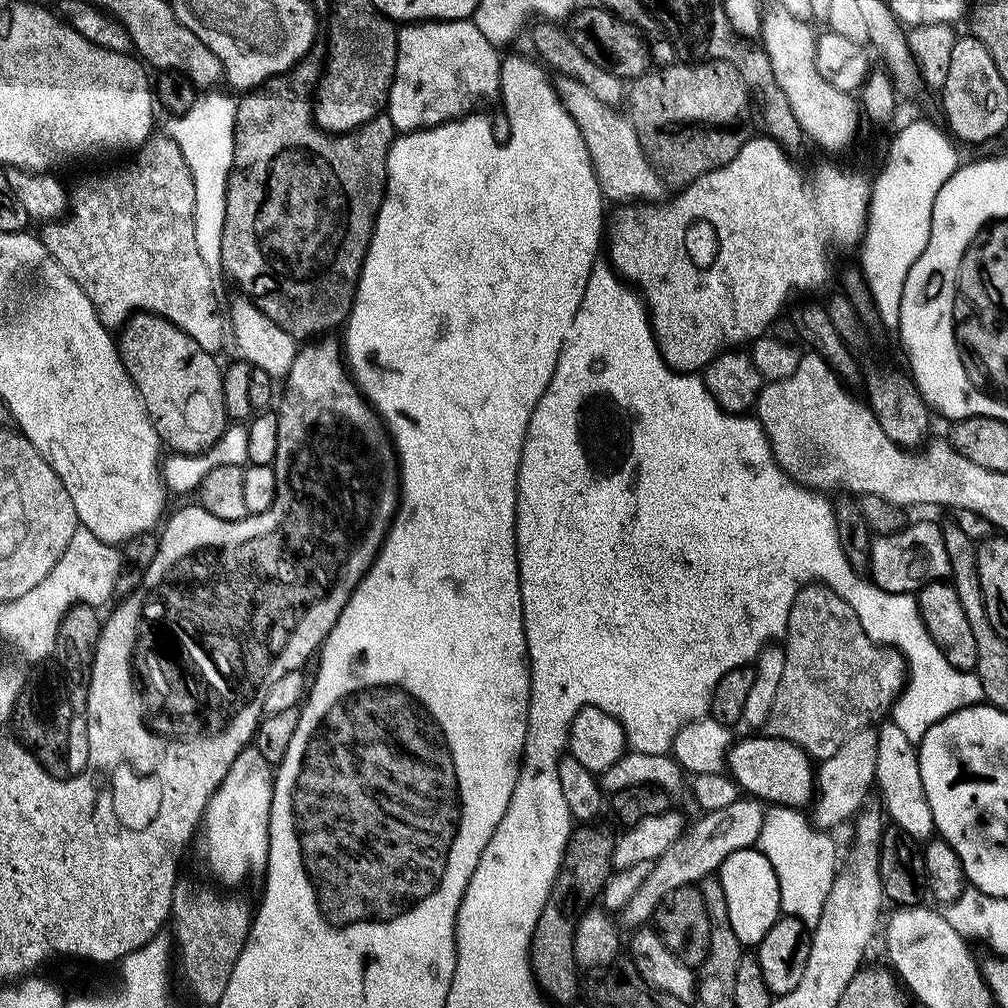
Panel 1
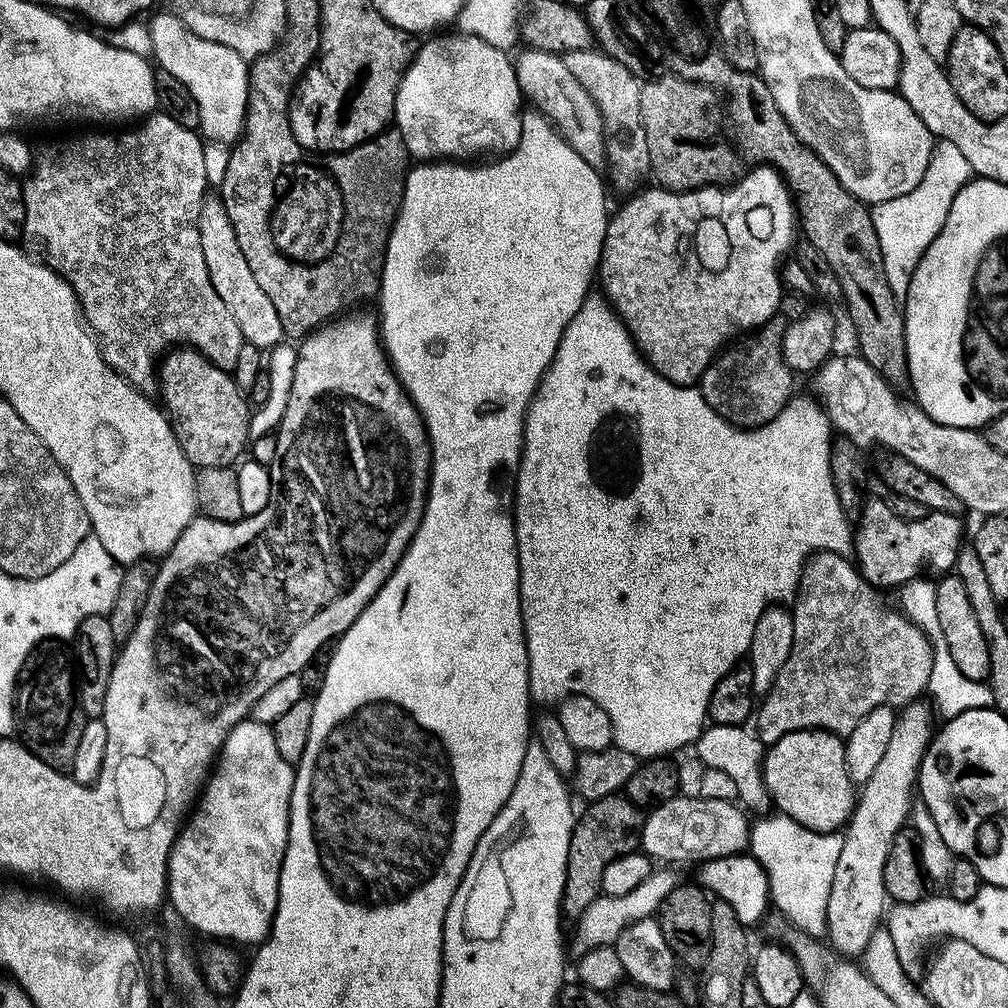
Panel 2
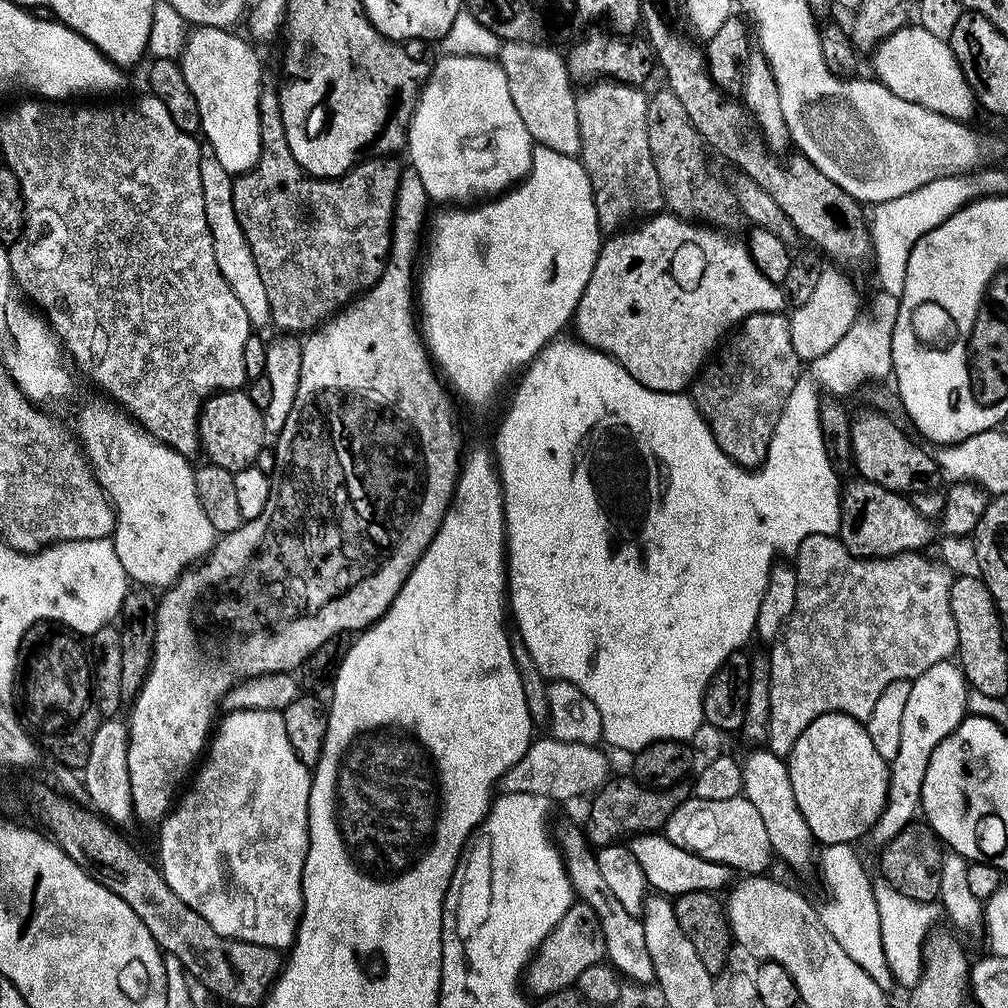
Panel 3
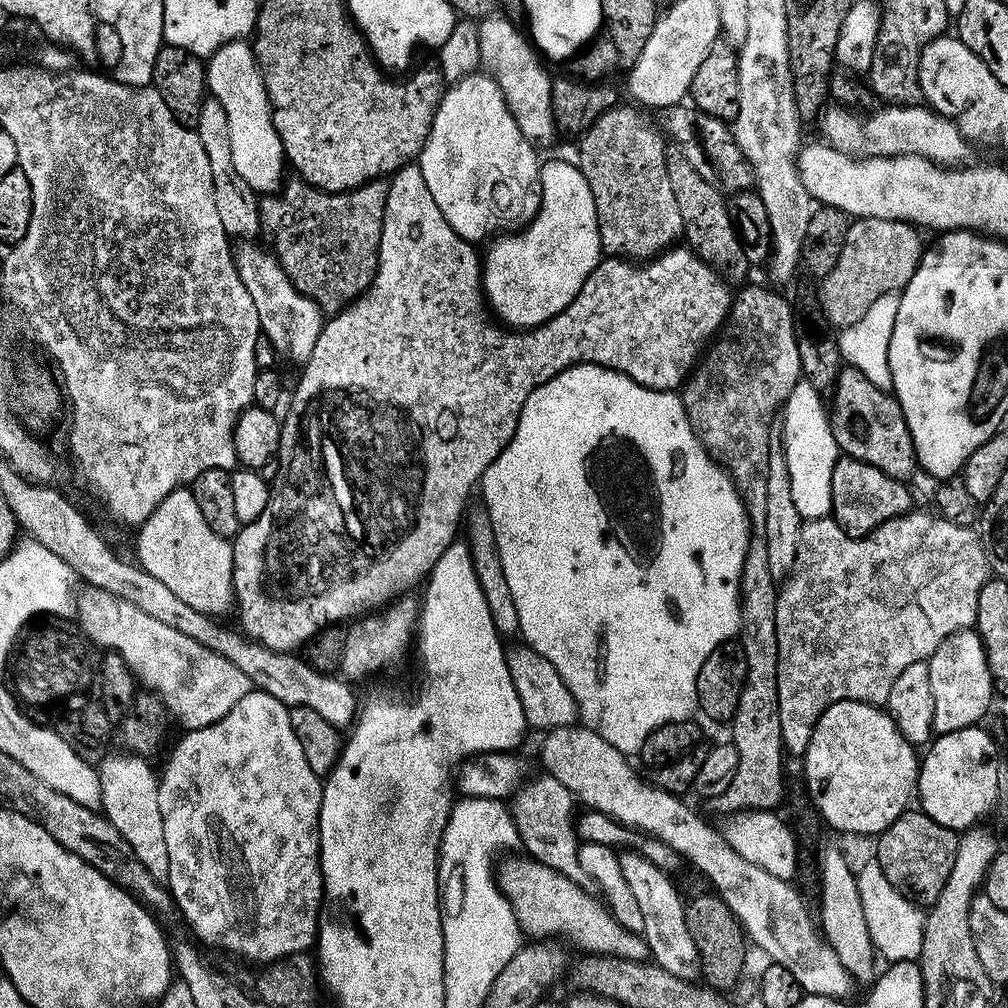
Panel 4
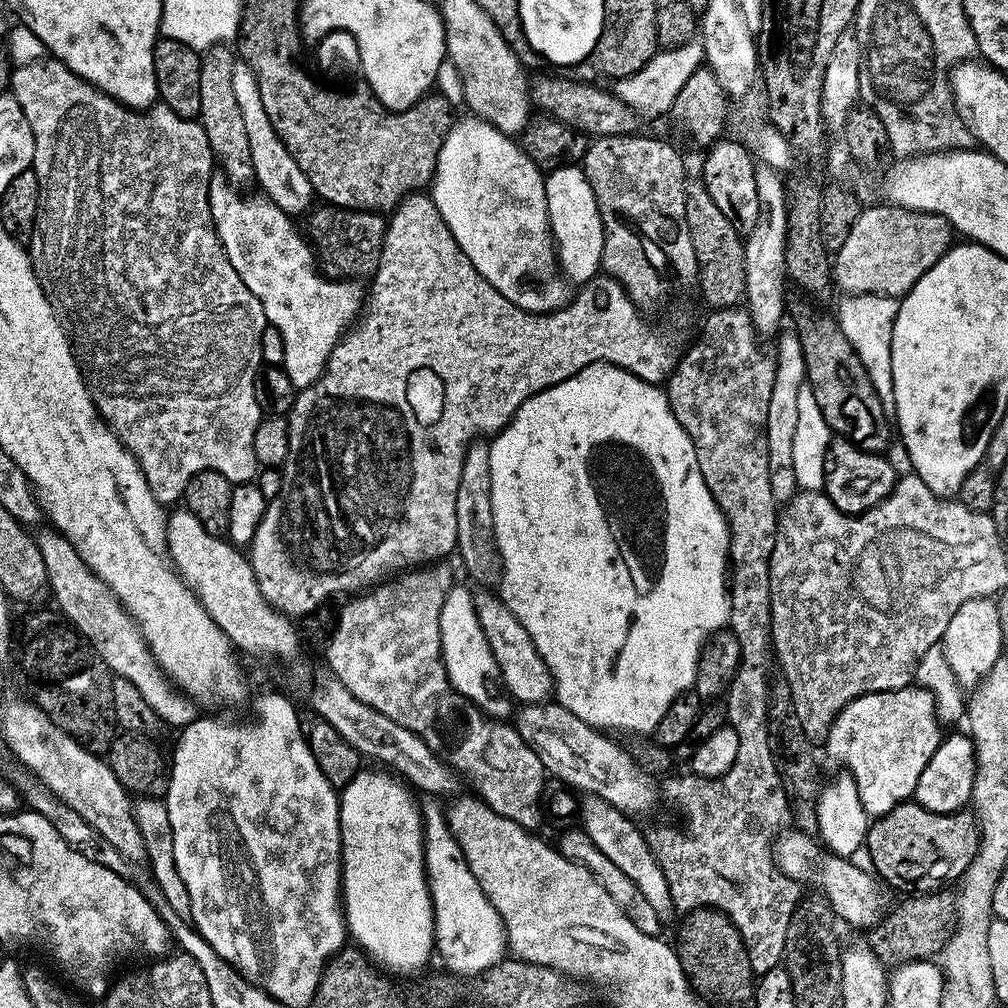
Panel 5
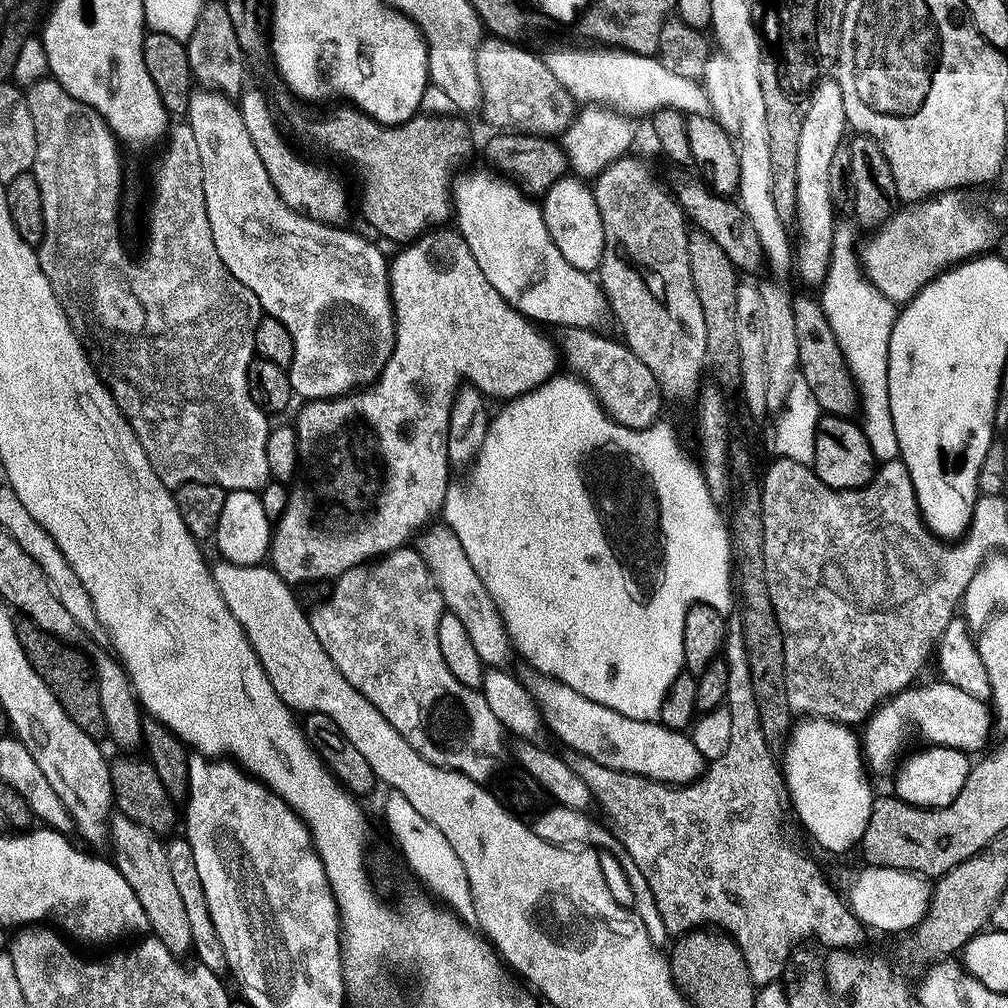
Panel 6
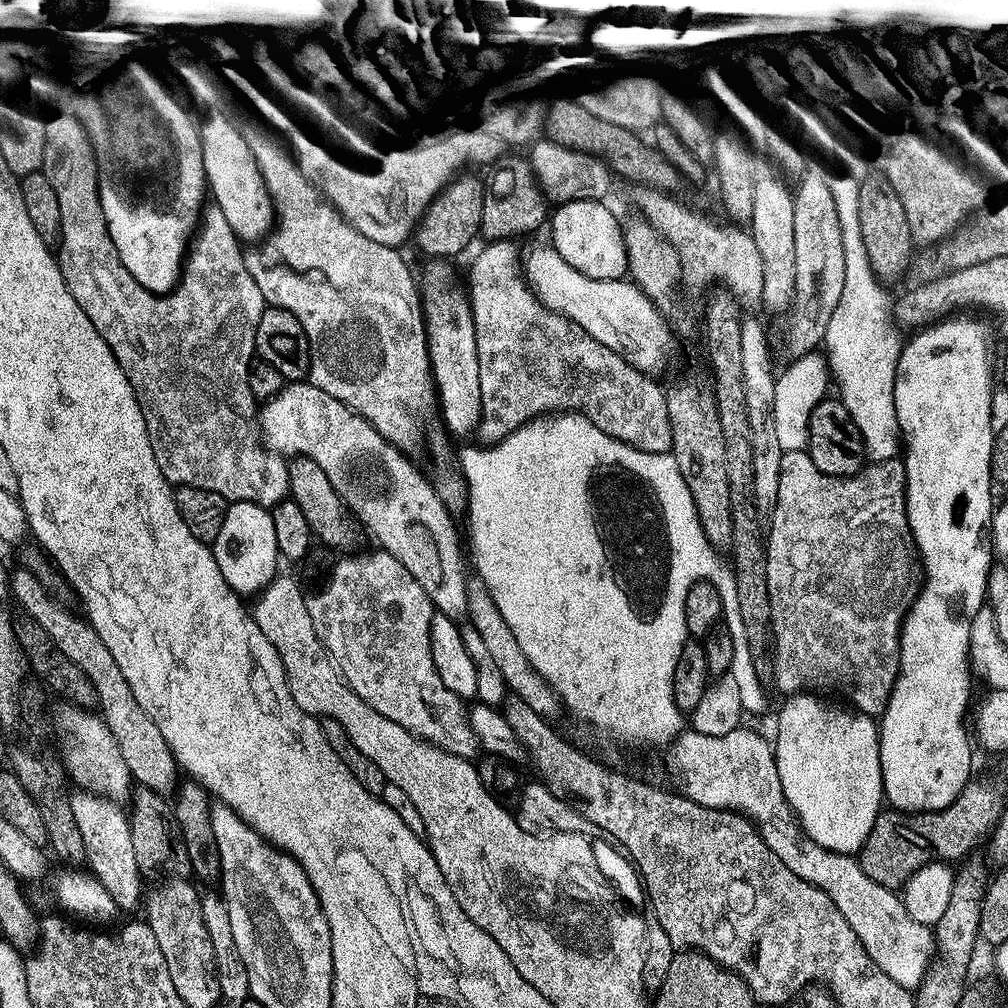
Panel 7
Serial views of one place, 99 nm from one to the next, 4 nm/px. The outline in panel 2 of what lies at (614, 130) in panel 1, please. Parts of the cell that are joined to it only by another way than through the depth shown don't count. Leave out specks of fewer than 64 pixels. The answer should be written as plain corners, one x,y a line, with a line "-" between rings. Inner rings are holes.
524,50
520,57
515,57
514,63
521,93
536,103
533,105
555,124
565,142
574,150
578,150
578,154
582,154
582,158
591,168
603,169
606,164
604,119
594,98
590,98
582,82
578,82
578,78
574,78
570,70
566,70
563,55

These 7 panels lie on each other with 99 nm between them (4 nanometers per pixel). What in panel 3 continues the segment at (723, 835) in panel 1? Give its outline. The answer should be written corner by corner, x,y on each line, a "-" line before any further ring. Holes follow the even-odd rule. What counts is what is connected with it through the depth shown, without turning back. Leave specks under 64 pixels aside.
573,903
569,912
561,918
558,926
540,944
526,969
526,988
533,997
541,998
556,991
571,989
584,970
605,959
606,942
600,919
589,904

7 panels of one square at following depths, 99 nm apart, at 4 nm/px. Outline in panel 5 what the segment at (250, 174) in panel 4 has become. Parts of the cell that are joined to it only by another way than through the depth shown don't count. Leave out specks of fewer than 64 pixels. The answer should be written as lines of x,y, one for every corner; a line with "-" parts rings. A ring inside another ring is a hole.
236,62
233,66
233,92
246,124
246,133
250,146
250,162
253,166
255,183
260,183
259,191
273,200
282,211
289,214
301,214
309,211
314,200
314,193
306,174
298,170
298,162
290,158
286,146
278,138
274,126
266,118
266,110
262,110
262,98
258,98
258,82
247,64

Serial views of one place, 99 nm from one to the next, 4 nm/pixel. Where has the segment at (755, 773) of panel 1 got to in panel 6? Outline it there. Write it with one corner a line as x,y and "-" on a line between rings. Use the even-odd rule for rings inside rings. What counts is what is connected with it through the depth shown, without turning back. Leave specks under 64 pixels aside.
936,680
928,684
922,682
912,685
885,700
868,717
862,728
864,736
862,732
860,741
867,767
874,774
891,773
896,764
894,758
905,744
910,728
914,728
929,745
974,754
987,742
988,734
992,732
991,709
978,697
979,695
963,691
952,683

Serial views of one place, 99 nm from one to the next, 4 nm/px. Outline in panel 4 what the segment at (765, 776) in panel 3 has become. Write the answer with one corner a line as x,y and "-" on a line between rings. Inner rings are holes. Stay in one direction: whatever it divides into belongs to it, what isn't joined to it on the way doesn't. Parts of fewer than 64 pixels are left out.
825,847
819,853
820,916
818,924
828,944
837,952
838,958
849,972
853,981
871,985
877,975
877,953
873,949
871,936
867,930
866,917
863,914
862,902
859,900
857,873
848,865
848,860
836,848

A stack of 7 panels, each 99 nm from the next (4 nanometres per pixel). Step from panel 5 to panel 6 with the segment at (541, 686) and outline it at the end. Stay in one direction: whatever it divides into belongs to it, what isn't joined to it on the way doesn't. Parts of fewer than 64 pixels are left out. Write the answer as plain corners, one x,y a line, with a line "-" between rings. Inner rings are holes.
443,522
433,523
419,540
419,554
426,562
432,580
442,594
445,609
455,614
462,626
466,626
466,634
470,634
470,643
474,646
480,661
488,668
504,668
507,660
514,656
512,641
508,638
500,611
490,598
490,592
486,590
482,578
478,578
478,570
470,566
470,558
466,558
462,542
458,542
452,529

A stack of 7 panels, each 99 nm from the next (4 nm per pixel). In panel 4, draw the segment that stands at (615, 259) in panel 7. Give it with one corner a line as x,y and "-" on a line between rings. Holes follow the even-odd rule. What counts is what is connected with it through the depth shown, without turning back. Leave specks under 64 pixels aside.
552,160
549,164
547,161
540,169
540,181
542,199
538,214
525,227
511,234
497,235
487,245
488,253
482,256
482,287
487,303
491,311
512,330
537,328
554,318
554,314
566,310
566,306
574,302
578,290
582,290
582,282
586,282
602,259
594,194
590,194
590,186
579,167
564,160

